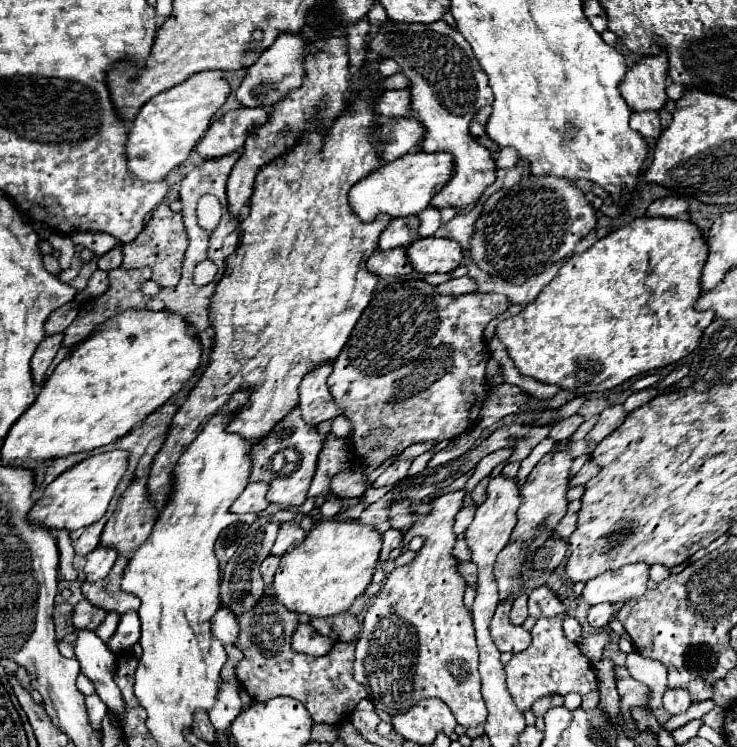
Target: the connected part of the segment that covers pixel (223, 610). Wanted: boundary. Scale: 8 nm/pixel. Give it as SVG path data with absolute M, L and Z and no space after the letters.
M220 607L216 611L216 615L212 617L212 635L216 639L220 639L222 643L234 643L236 637L238 637L238 621L236 621L236 615L228 609L228 607Z

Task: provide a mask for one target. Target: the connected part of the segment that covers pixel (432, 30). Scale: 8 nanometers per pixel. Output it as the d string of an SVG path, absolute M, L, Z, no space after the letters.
M388 21L370 39L368 51L398 61L402 73L412 81L412 115L420 119L426 129L426 137L420 147L428 153L448 151L454 155L456 171L430 205L436 209L452 207L456 211L470 211L478 203L484 189L496 181L494 155L476 143L468 129L476 111L484 105L492 105L494 101L488 75L480 67L470 45L446 21L432 25L400 25Z

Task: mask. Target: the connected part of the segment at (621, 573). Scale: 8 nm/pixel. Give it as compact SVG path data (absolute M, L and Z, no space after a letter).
M632 563L622 565L614 571L606 571L590 579L584 587L584 601L590 605L596 603L626 603L628 599L642 597L646 591L648 581L648 565L646 563Z

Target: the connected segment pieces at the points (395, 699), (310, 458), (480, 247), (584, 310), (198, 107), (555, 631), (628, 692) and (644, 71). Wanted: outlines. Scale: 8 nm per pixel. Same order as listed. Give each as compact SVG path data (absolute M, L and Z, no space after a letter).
M464 491L446 493L438 499L434 499L432 513L420 515L416 525L410 529L410 535L426 537L424 547L418 551L418 557L414 563L396 567L380 593L374 597L372 605L368 607L362 623L362 637L356 641L356 659L354 659L354 679L364 685L368 691L368 699L374 703L376 709L386 711L388 715L400 715L412 707L412 703L418 703L420 699L438 697L442 699L454 713L456 721L462 727L476 727L482 725L486 719L486 707L480 695L480 675L478 675L478 649L474 639L474 625L472 615L462 603L462 595L466 589L466 581L460 577L456 565L458 559L454 559L452 547L456 543L456 535L452 531L454 517L460 511L464 501Z
M292 409L280 423L272 427L272 431L252 443L252 481L270 481L268 499L280 505L302 505L306 501L306 491L316 471L318 453L322 449L324 435L318 433L316 427L304 423L300 409Z
M532 175L510 189L500 189L488 197L484 203L484 213L476 221L476 233L470 241L470 251L474 263L490 273L494 279L514 279L532 277L546 271L550 265L562 261L574 251L574 245L586 237L596 227L596 209L586 199L586 195L574 185L572 179L560 179L550 175Z
M642 217L636 219L628 225L624 225L618 231L612 231L610 235L602 237L600 241L596 241L590 249L586 249L584 253L576 253L572 255L558 271L558 275L540 291L540 295L528 303L518 315L498 323L496 333L500 337L500 341L506 345L510 359L514 361L516 369L520 371L520 375L532 377L536 381L542 383L552 383L558 385L560 389L570 389L570 391L584 391L584 393L596 393L596 391L606 391L612 389L620 383L624 383L626 379L634 377L634 375L642 375L648 373L652 369L660 369L666 367L670 363L680 361L682 357L686 357L688 353L692 353L700 341L702 331L712 323L714 319L714 311L696 311L694 309L694 301L698 299L702 287L700 287L700 275L702 275L702 267L706 263L708 257L708 247L706 241L698 229L698 225L690 223L690 221L682 221L682 219L656 219L656 217Z
M200 71L180 85L152 97L136 115L126 141L130 173L142 181L160 181L182 165L210 127L214 113L226 103L230 83L224 71Z
M562 615L540 617L532 627L532 645L512 657L506 665L506 683L508 691L520 711L532 707L532 703L544 695L568 695L580 693L586 695L598 689L598 679L592 671L590 661L580 653L578 645L568 641L562 631Z
M624 667L616 669L616 685L618 685L618 693L620 693L623 717L631 715L632 707L649 706L650 687L632 679Z
M666 51L642 57L626 71L620 93L632 111L660 111L666 103Z

